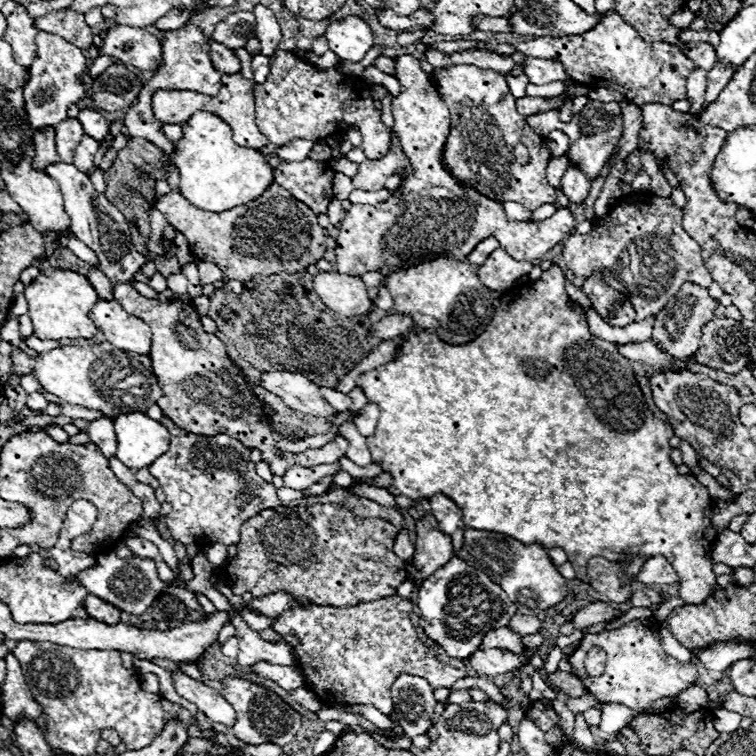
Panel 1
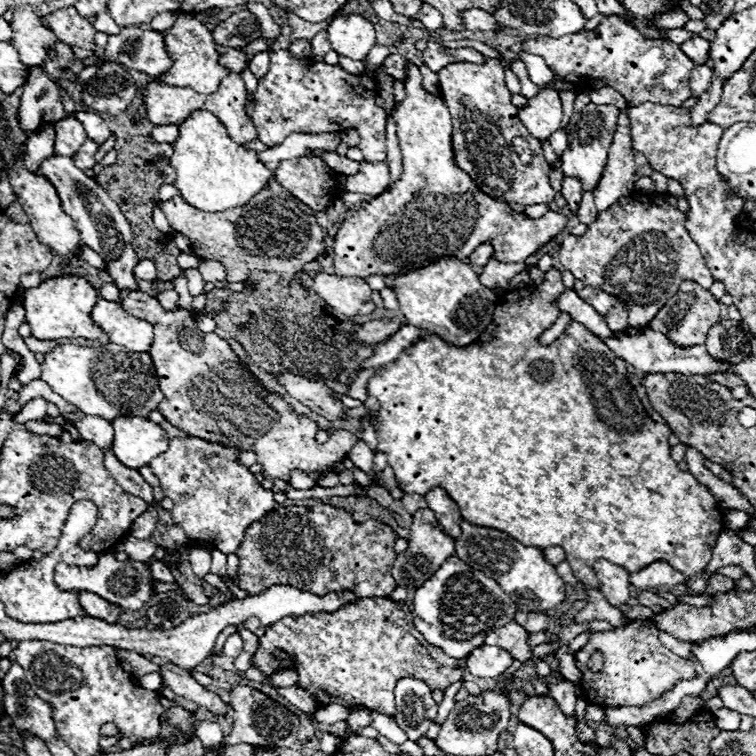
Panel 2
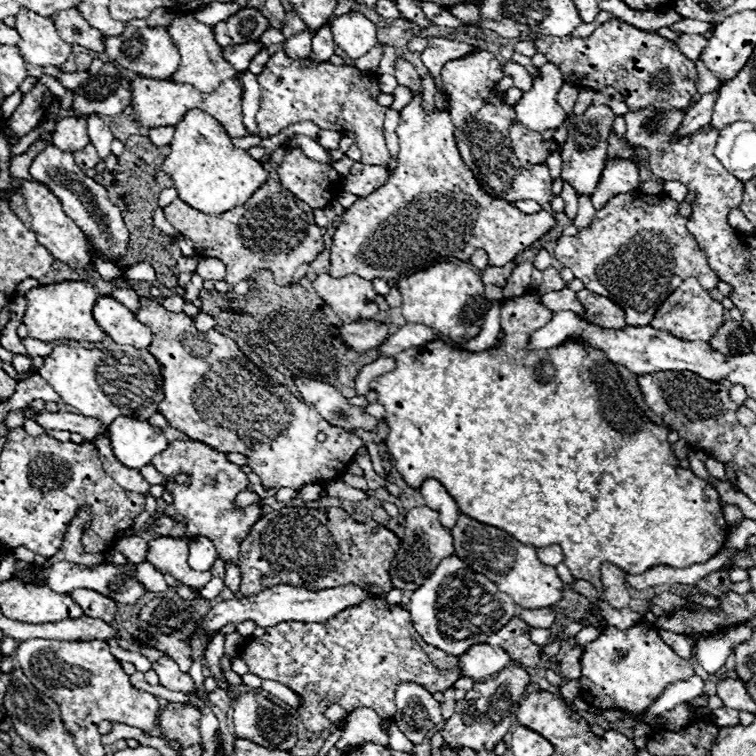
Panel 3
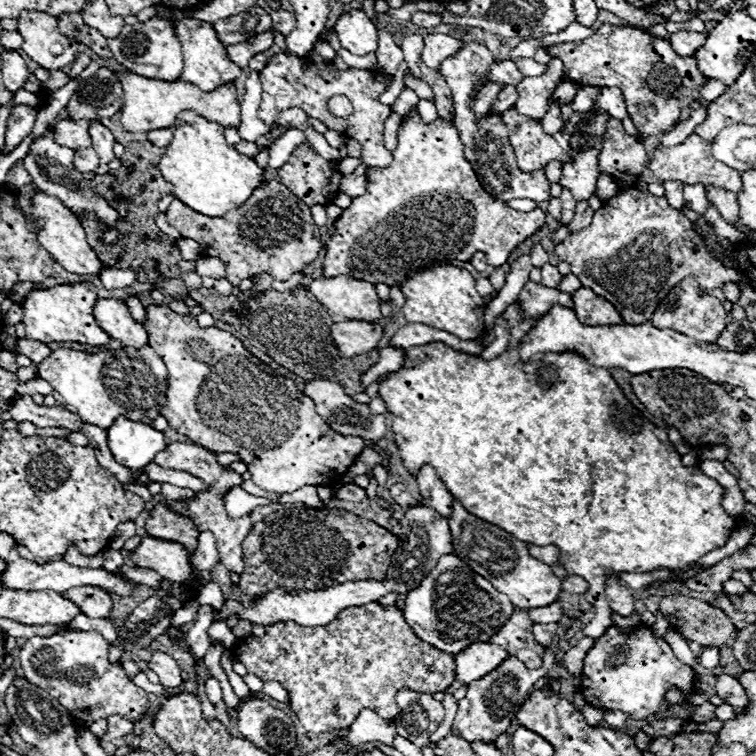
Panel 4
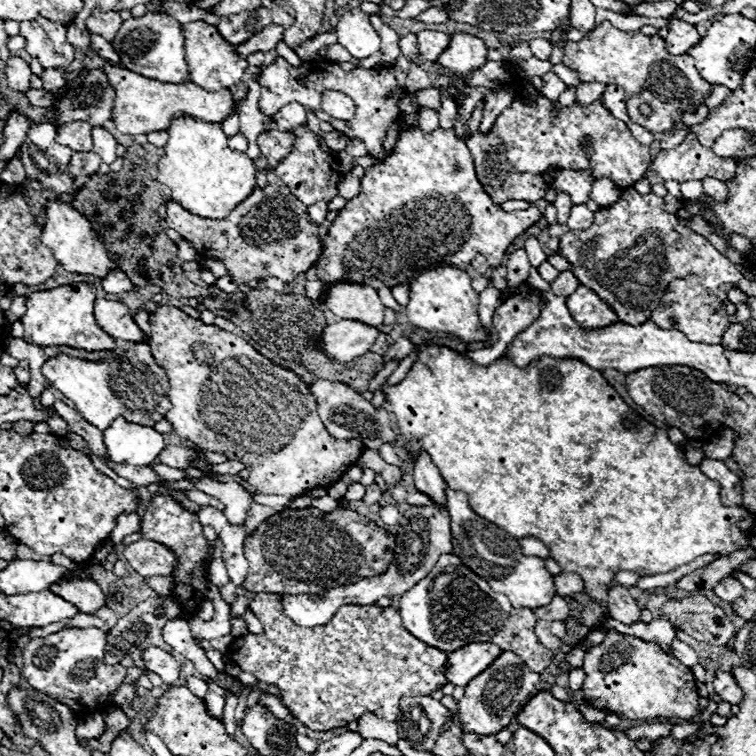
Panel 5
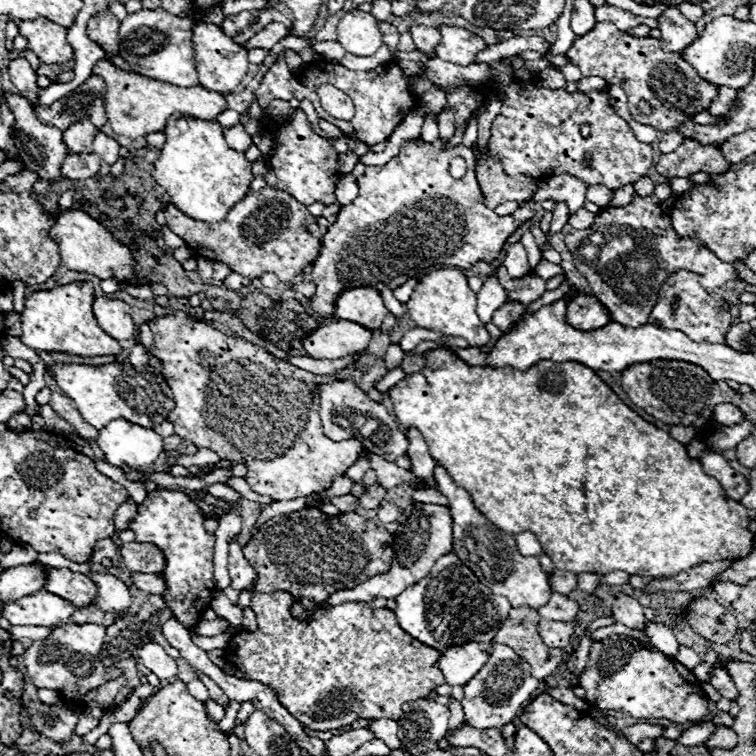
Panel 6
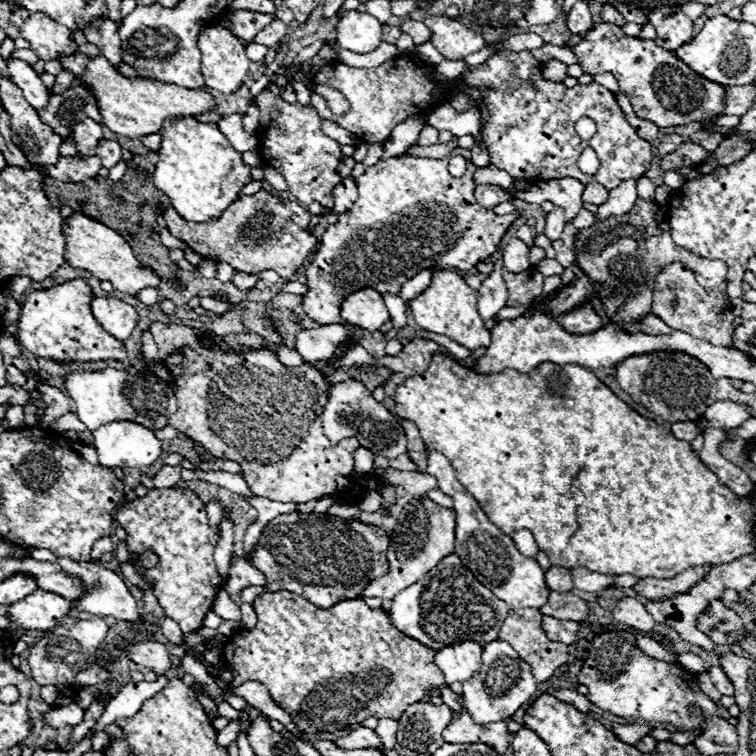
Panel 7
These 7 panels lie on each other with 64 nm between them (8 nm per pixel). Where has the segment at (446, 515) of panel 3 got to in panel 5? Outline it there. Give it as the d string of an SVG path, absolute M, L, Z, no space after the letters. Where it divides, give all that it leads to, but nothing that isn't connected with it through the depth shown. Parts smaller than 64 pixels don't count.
M420 452L414 466L412 466L412 476L416 482L416 488L428 496L434 498L436 506L446 506L446 496L444 496L444 484L438 468L430 460L428 452Z

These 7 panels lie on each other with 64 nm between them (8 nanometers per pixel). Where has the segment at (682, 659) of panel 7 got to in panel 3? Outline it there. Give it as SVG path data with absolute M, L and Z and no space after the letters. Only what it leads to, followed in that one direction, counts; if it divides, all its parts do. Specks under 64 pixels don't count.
M659 630L659 636L680 658L684 658L684 660L692 660L694 658L694 654L692 654L692 647L694 645L694 640L679 635L666 630Z

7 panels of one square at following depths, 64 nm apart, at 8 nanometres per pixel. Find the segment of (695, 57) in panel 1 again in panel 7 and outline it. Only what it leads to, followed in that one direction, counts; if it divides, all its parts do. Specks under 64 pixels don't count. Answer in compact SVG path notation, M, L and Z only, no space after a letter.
M662 6L652 10L648 22L656 28L656 44L664 50L676 50L694 36L694 26L678 6Z

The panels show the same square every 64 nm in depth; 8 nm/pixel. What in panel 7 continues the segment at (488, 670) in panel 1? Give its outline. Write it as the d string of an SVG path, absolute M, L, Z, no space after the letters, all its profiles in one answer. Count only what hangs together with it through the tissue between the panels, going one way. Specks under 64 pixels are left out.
M460 642L454 646L444 646L434 654L436 666L442 670L446 684L466 682L480 670L482 644L478 642Z

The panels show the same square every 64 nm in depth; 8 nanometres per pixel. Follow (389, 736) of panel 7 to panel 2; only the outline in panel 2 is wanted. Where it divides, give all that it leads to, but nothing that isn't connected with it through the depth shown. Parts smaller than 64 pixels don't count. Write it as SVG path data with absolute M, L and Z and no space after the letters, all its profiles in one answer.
M354 708L354 710L350 712L350 716L346 718L346 724L348 724L348 732L342 734L342 736L338 736L338 746L340 746L342 742L346 742L348 738L358 736L358 730L360 730L360 728L370 726L370 724L372 724L372 712L366 710L366 708Z

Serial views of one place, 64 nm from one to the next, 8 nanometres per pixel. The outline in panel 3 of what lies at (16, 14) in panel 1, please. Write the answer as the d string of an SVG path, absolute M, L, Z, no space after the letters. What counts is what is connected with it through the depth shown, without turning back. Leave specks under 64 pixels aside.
M20 10L16 16L16 30L20 34L18 50L26 62L60 68L72 54L72 44L58 36L58 30L48 16L34 14L32 10Z

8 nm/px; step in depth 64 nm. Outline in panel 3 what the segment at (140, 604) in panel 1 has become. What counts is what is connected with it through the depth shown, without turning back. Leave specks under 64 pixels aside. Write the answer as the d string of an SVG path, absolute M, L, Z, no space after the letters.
M16 560L14 564L14 578L18 578L20 582L24 584L30 584L30 582L44 582L46 586L50 586L54 592L60 592L60 594L66 594L74 588L90 588L90 590L96 590L116 602L124 602L124 604L134 604L142 592L144 592L144 586L134 578L134 566L136 564L124 564L124 566L110 566L110 564L100 564L100 566L92 566L92 568L86 568L86 566L78 566L78 564L72 564L72 562L56 562L52 564L50 568L42 570L40 574L34 572L34 564L28 564L28 562L22 562L22 560Z

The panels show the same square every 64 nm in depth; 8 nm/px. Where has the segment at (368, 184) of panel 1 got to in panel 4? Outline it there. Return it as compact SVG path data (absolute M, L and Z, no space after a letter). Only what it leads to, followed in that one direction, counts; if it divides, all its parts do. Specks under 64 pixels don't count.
M344 174L340 182L340 192L348 196L362 196L366 192L366 176L354 176L354 174Z

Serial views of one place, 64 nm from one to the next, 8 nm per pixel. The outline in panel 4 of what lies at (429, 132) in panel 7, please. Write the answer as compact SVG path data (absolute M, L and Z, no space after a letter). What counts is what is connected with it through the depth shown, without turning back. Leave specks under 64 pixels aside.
M430 100L419 101L418 114L420 114L420 118L424 118L424 122L434 122L438 118L434 102Z

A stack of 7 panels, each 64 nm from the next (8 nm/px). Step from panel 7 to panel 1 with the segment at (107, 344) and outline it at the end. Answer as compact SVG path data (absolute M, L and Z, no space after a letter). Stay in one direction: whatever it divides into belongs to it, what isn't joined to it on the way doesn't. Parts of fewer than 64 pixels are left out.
M42 270L34 284L24 290L28 302L28 316L34 326L34 336L40 340L62 340L62 338L94 338L98 328L88 318L90 308L100 300L88 278L70 270Z

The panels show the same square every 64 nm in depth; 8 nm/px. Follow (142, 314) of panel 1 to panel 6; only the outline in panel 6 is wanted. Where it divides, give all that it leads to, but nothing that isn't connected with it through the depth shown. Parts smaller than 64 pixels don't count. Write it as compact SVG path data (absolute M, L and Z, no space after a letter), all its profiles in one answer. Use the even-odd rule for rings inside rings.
M172 310L166 316L148 322L154 334L154 354L164 366L164 378L174 392L176 408L168 414L174 432L190 440L198 448L216 452L222 460L232 460L246 466L246 482L260 496L274 500L296 500L310 494L328 490L336 476L356 462L362 444L358 440L344 440L340 444L328 444L318 420L320 396L316 392L316 380L312 372L290 366L288 362L268 354L264 348L250 344L238 336L226 336L204 322L188 318L184 312ZM264 400L274 410L264 410Z

